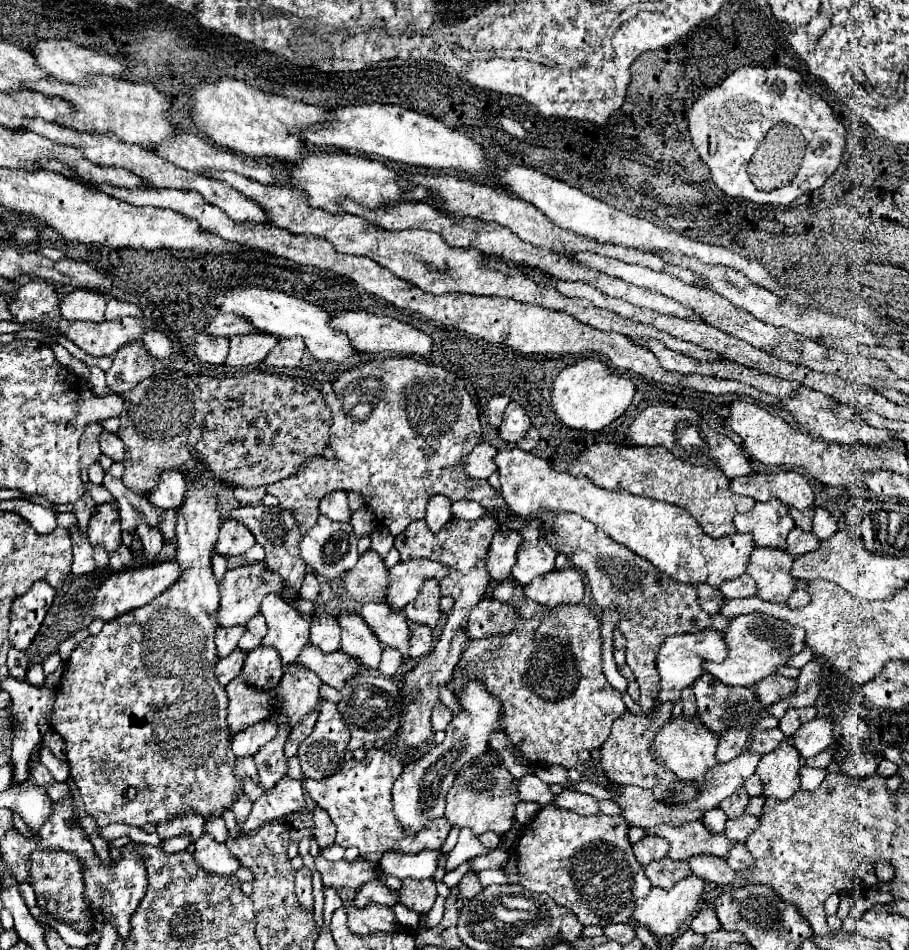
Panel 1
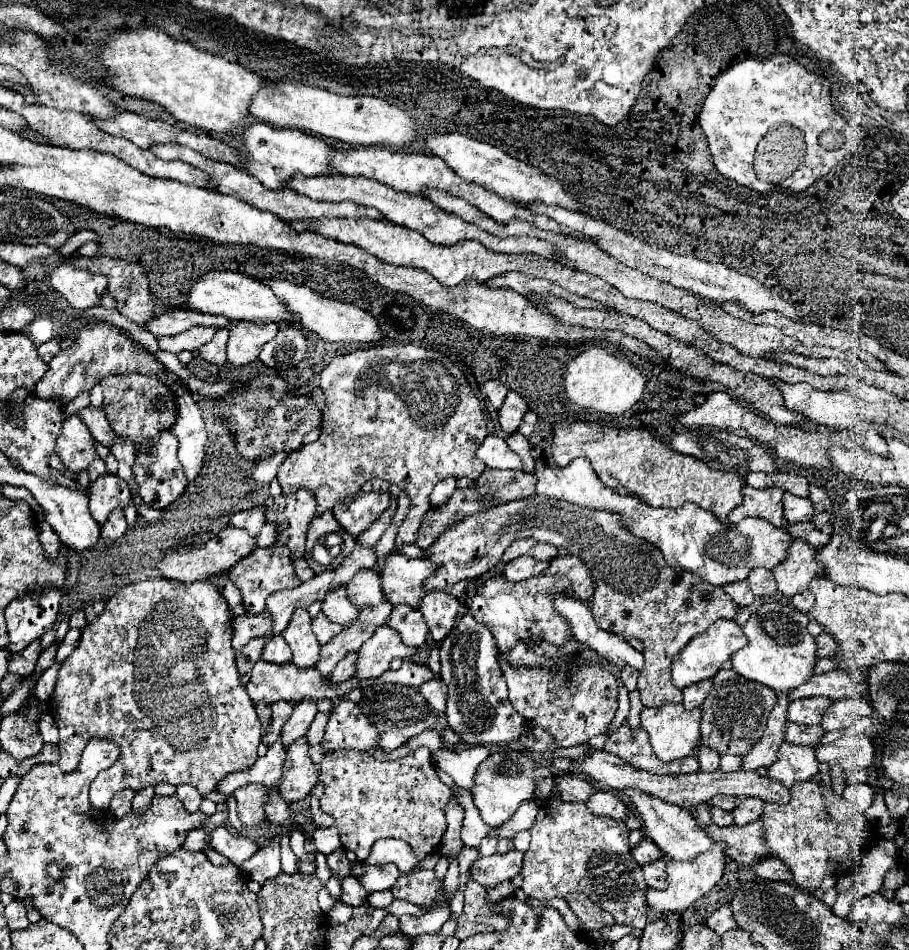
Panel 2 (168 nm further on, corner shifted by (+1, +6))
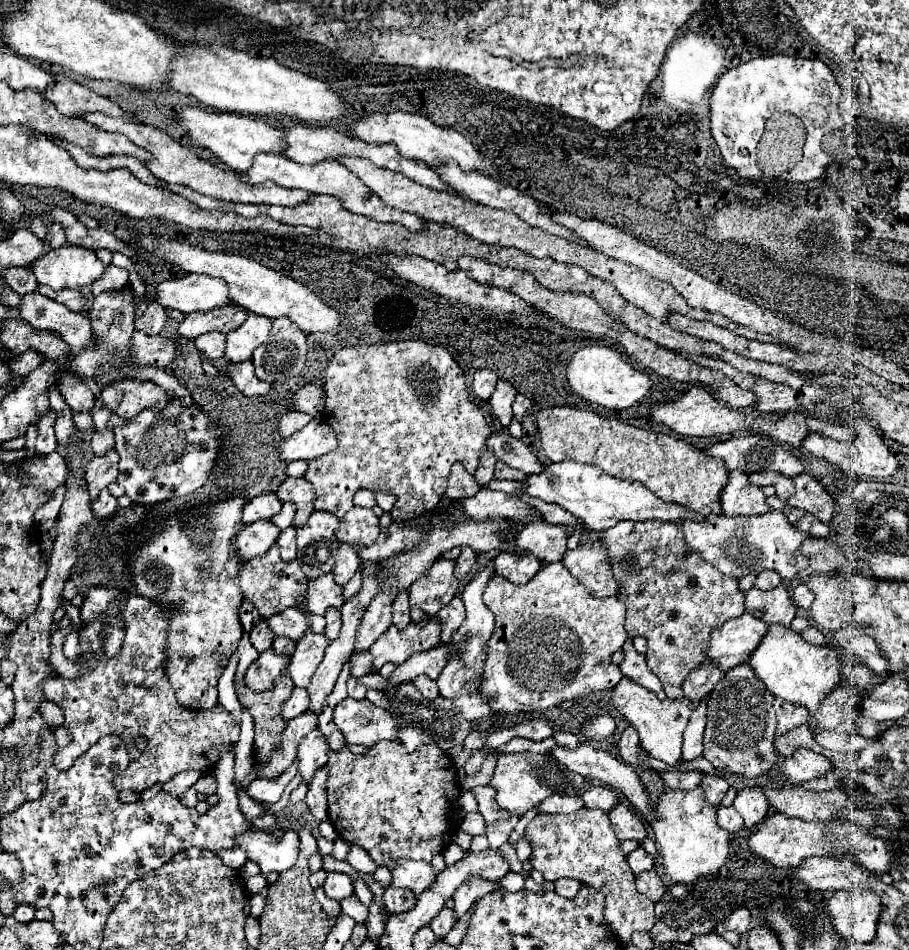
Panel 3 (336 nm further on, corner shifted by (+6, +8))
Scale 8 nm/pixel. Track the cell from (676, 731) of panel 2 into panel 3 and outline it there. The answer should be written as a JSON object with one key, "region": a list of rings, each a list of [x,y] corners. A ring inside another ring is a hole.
{"region":[[[623,677],[612,690],[610,704],[626,718],[630,726],[634,726],[640,734],[642,748],[648,750],[656,760],[662,760],[668,766],[674,766],[680,762],[682,756],[682,732],[686,730],[690,712],[698,706],[698,702],[692,700],[664,700],[660,702],[658,696],[640,684],[636,684]]]}

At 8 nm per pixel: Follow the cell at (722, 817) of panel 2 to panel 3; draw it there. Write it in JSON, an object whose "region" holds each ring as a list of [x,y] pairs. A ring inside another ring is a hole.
{"region":[[[720,806],[718,808],[718,824],[728,832],[738,832],[742,824],[742,816],[734,810],[734,806]]]}

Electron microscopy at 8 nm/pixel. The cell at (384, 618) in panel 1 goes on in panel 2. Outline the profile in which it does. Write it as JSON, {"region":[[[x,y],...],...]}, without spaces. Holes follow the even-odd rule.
{"region":[[[361,570],[345,584],[349,600],[363,610],[365,606],[377,606],[383,600],[383,592],[379,586],[379,576],[375,570]]]}

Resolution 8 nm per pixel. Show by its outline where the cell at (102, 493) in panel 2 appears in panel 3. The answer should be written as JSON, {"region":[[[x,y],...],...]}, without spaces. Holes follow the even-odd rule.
{"region":[[[112,448],[104,456],[94,456],[86,464],[86,482],[90,498],[94,500],[102,488],[118,478],[118,452]]]}

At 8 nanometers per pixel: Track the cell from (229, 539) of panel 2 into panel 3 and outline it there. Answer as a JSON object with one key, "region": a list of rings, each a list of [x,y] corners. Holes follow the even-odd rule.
{"region":[[[258,520],[254,524],[248,524],[236,540],[240,548],[240,556],[244,560],[262,556],[276,542],[278,534],[280,534],[280,528],[274,526],[270,520]]]}

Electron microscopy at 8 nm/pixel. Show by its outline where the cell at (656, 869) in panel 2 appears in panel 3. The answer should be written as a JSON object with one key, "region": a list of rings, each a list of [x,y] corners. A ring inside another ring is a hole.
{"region":[[[650,870],[650,872],[644,872],[642,876],[638,876],[636,886],[638,886],[638,892],[648,896],[652,902],[660,902],[662,896],[668,892],[668,886],[664,884],[664,880],[660,878],[660,874],[656,870]]]}

